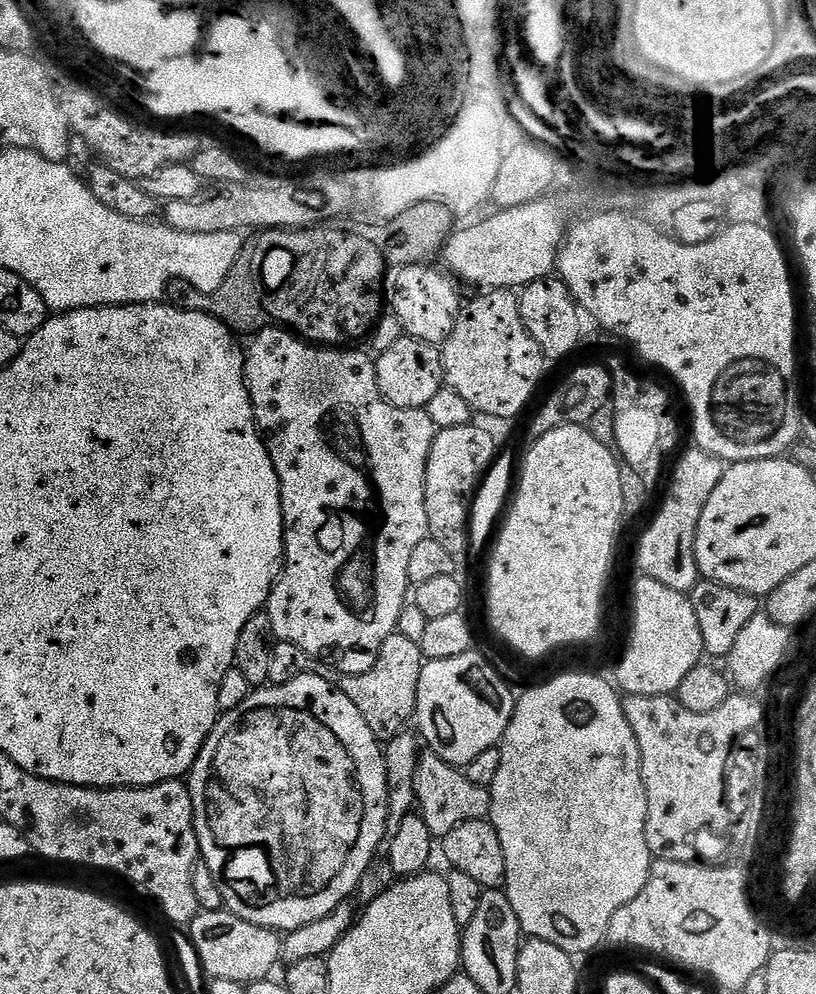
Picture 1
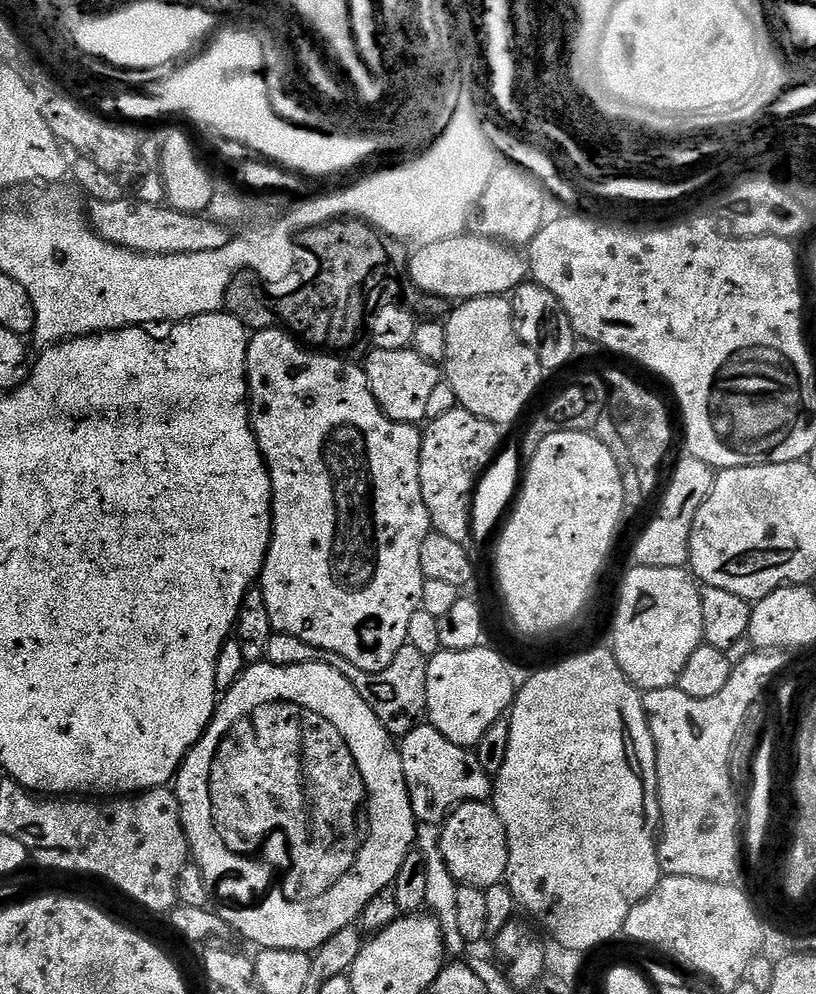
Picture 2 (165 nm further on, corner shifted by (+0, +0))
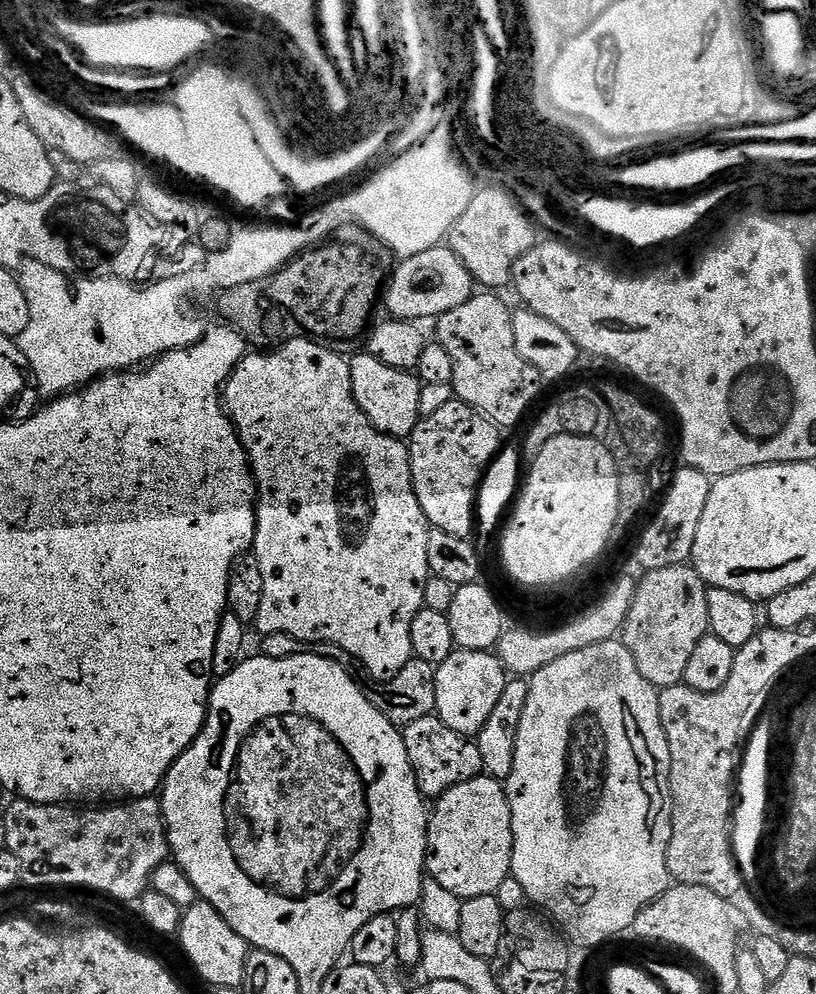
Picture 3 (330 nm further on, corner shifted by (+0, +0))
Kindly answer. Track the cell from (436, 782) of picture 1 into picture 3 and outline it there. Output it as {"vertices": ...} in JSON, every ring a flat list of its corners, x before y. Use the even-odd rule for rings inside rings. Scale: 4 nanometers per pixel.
{"vertices":[[435,714,418,718,418,722,410,722,403,729,403,734,406,754,410,758,410,766,414,770,418,790,425,798,438,798,454,786,462,782,470,782,484,772,482,754,478,750,475,739,450,730,450,726,446,726,446,722,442,722]]}

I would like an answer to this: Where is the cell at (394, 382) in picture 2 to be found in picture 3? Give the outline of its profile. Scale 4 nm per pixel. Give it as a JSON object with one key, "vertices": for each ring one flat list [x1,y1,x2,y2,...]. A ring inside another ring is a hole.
{"vertices":[[361,354,351,357,352,397,362,414,377,433,397,438,411,437,416,423,422,419,418,410,418,398,422,387,419,379,412,372,403,372,394,366,378,362,378,358]]}

